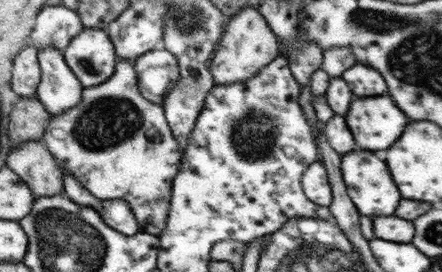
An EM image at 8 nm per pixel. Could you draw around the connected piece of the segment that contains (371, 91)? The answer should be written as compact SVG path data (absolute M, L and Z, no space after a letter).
M356 63L354 67L350 66L344 72L344 81L360 97L374 97L386 93L386 83L382 75L372 67L364 67Z

